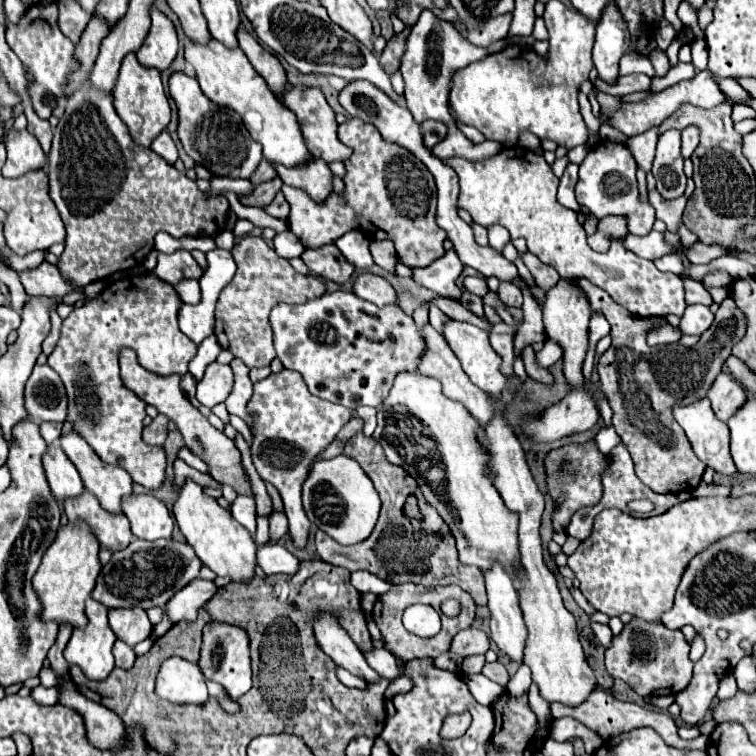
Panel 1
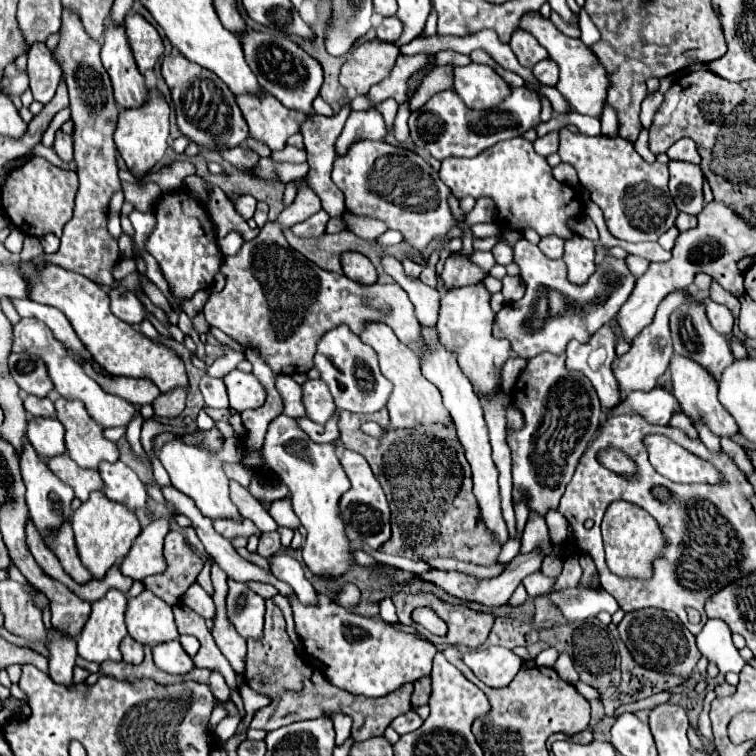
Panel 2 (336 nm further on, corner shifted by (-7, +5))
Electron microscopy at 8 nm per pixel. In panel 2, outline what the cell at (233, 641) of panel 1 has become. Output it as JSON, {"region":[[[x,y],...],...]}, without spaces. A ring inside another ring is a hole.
{"region":[[[229,580],[227,616],[229,622],[245,640],[263,638],[263,614],[265,614],[265,600],[255,592],[251,592],[243,582]]]}

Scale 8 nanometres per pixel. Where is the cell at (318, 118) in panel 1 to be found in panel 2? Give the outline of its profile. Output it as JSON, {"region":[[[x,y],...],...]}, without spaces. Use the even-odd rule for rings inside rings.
{"region":[[[247,30],[241,36],[241,44],[243,44],[245,60],[265,92],[275,96],[281,104],[285,104],[285,108],[295,108],[305,116],[315,116],[311,104],[319,96],[319,90],[323,86],[323,68],[315,58],[311,58],[305,50],[301,50],[283,32],[265,34],[265,32]]]}

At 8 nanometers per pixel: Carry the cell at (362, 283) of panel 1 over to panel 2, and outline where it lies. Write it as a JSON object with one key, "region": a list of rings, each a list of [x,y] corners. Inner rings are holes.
{"region":[[[345,252],[343,260],[341,260],[341,266],[343,266],[343,274],[347,278],[351,278],[351,280],[363,284],[363,286],[369,286],[369,284],[377,282],[377,268],[363,254]]]}

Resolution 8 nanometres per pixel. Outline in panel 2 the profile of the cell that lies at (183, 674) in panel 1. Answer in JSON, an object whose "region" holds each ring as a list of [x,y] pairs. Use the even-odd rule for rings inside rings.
{"region":[[[179,640],[157,644],[153,648],[153,660],[155,660],[157,668],[161,668],[163,672],[169,672],[169,674],[187,674],[187,672],[195,670],[193,658],[183,650]]]}

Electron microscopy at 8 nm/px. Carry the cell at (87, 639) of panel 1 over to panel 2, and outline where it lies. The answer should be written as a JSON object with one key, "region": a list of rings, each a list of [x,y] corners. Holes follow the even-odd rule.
{"region":[[[111,590],[103,600],[91,604],[91,616],[77,636],[79,656],[99,664],[105,660],[121,660],[119,642],[127,636],[123,620],[125,604],[127,596],[119,590]]]}

